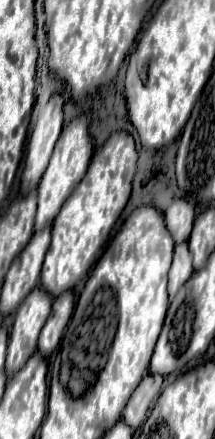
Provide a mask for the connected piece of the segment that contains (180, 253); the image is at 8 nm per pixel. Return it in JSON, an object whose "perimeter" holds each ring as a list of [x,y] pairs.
{"perimeter":[[[178,244],[174,250],[174,262],[170,268],[170,282],[168,282],[168,292],[170,298],[174,298],[178,294],[178,290],[186,284],[186,280],[192,276],[194,268],[192,268],[192,256],[186,244]]]}

